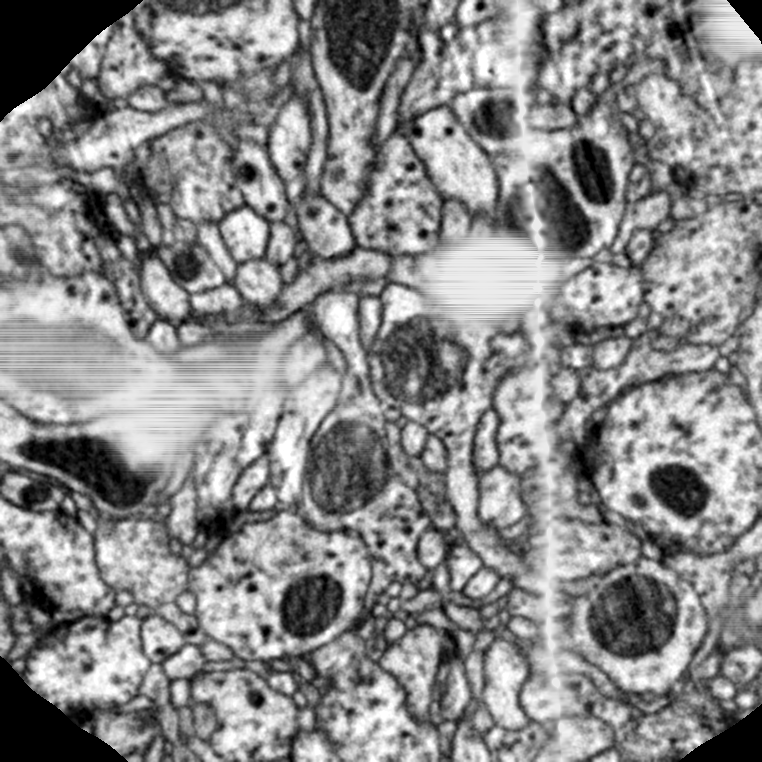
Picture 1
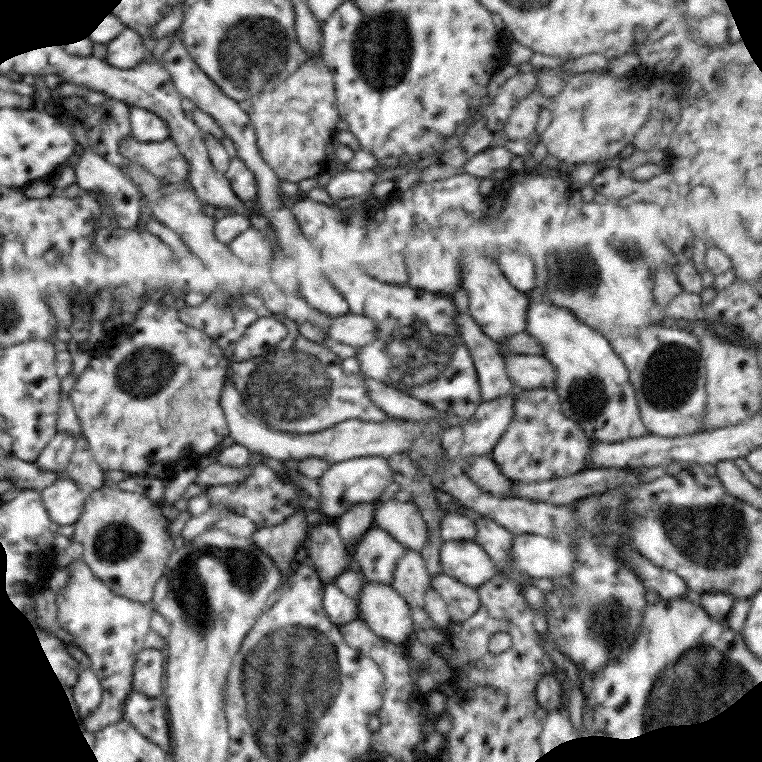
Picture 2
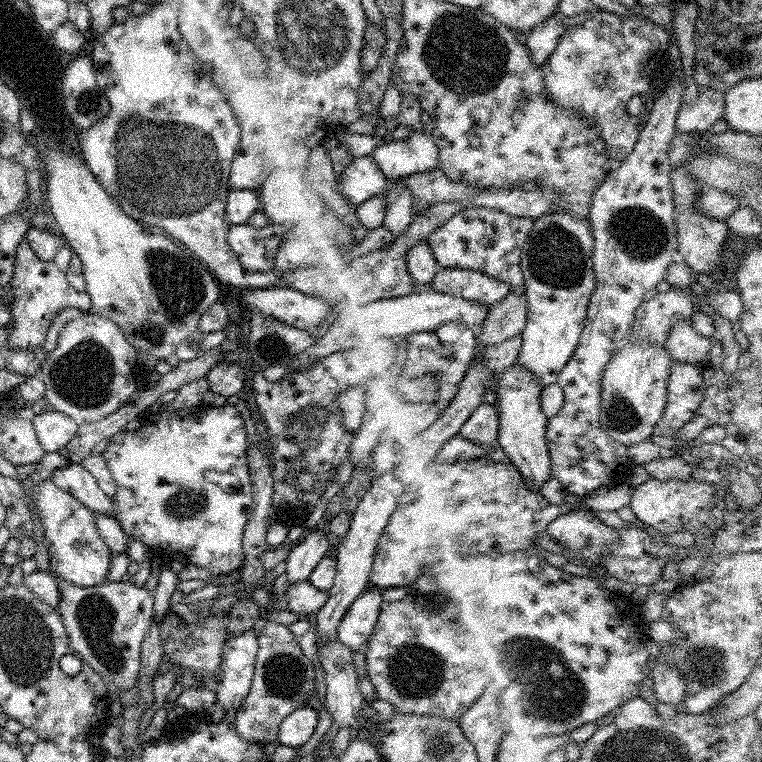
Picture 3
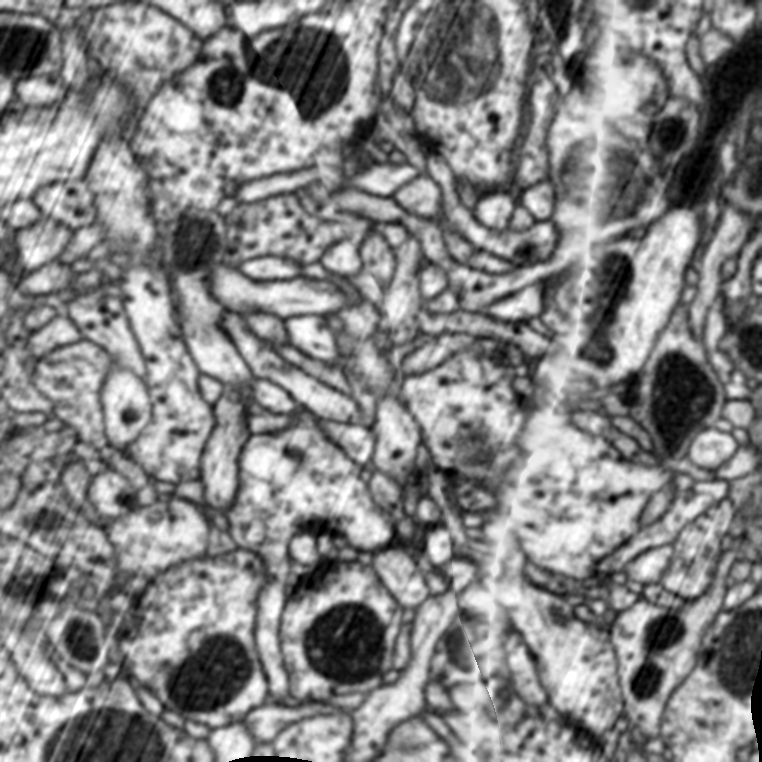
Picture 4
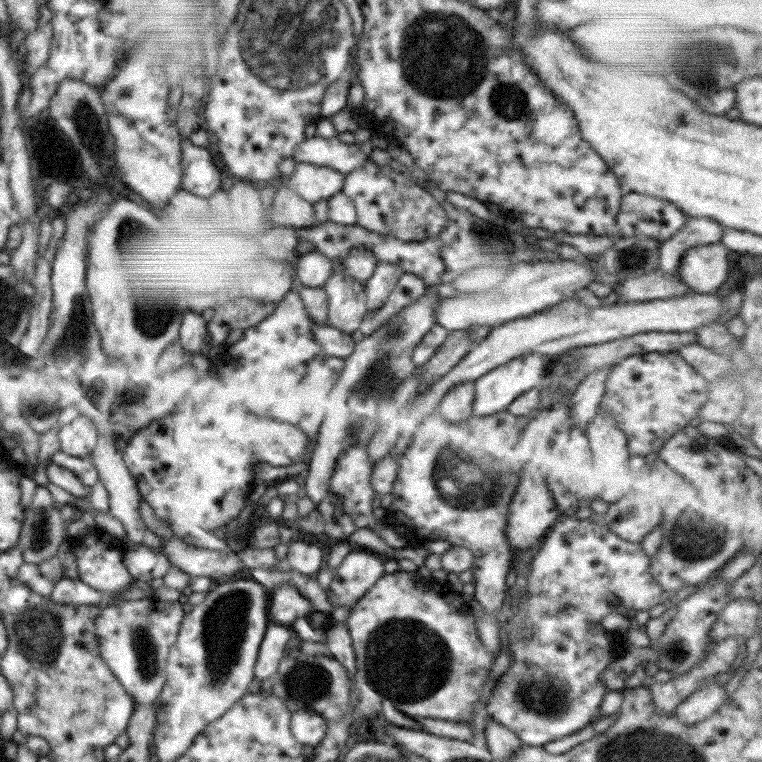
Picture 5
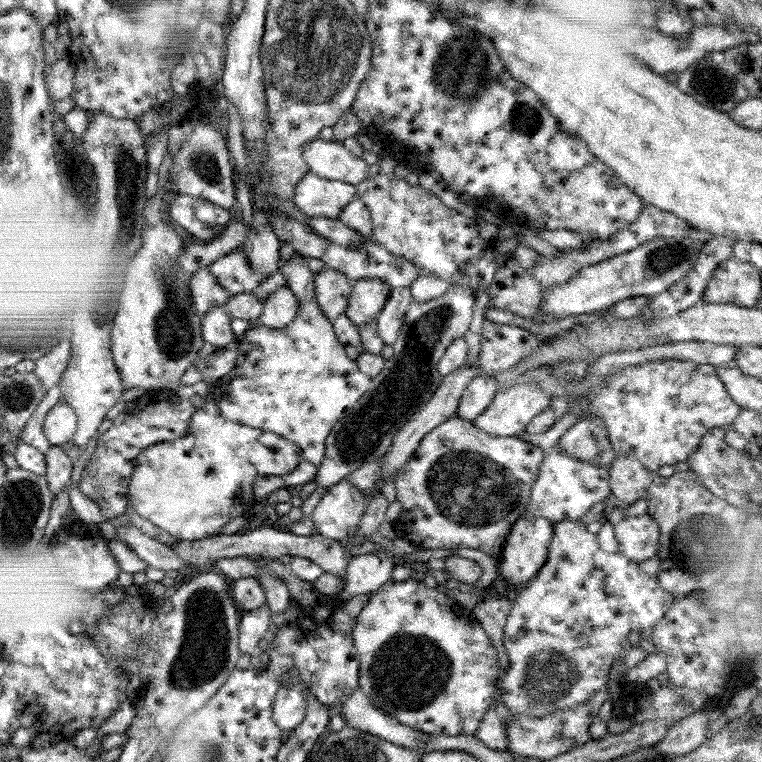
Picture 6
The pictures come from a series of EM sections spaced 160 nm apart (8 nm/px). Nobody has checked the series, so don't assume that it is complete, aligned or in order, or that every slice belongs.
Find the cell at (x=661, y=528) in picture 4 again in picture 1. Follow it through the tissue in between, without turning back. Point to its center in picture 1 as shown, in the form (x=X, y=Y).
(x=187, y=663)

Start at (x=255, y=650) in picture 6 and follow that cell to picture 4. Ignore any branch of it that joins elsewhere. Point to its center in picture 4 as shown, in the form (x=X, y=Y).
(x=523, y=667)

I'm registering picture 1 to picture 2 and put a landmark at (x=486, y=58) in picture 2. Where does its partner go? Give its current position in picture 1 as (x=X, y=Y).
(x=717, y=396)

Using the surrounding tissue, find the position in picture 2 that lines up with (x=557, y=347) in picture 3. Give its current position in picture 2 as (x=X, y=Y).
(x=543, y=318)

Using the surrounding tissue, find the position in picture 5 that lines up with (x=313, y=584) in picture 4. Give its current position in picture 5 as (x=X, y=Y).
(x=439, y=598)

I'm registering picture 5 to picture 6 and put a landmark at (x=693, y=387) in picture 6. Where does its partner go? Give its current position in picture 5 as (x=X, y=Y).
(x=671, y=375)

